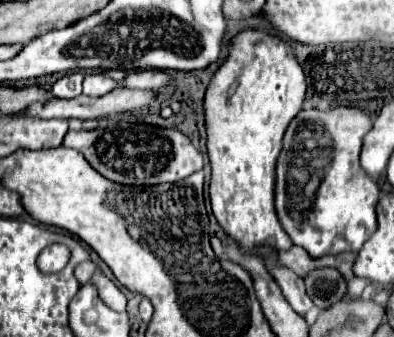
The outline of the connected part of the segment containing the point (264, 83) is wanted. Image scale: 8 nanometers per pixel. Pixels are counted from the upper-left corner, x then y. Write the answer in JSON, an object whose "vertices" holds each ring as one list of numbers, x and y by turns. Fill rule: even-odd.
{"vertices":[[247,28,231,40,229,56,213,74,205,92,211,208,229,238,237,240,251,254,255,246,271,246,275,250,293,246,277,220,273,188,281,140,285,128,301,110,305,90,305,72,293,48,277,36]]}

